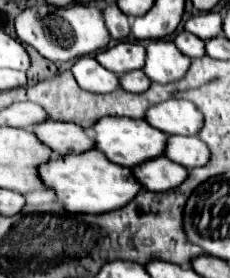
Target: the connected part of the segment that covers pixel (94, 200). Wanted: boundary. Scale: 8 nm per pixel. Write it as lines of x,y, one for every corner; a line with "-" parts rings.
96,148
82,154
68,154
40,166
40,176
44,184
56,192
56,198
64,204
64,208
68,212
86,214
102,214
118,206
126,206
142,190
142,184
130,172
130,168
106,160
106,154

